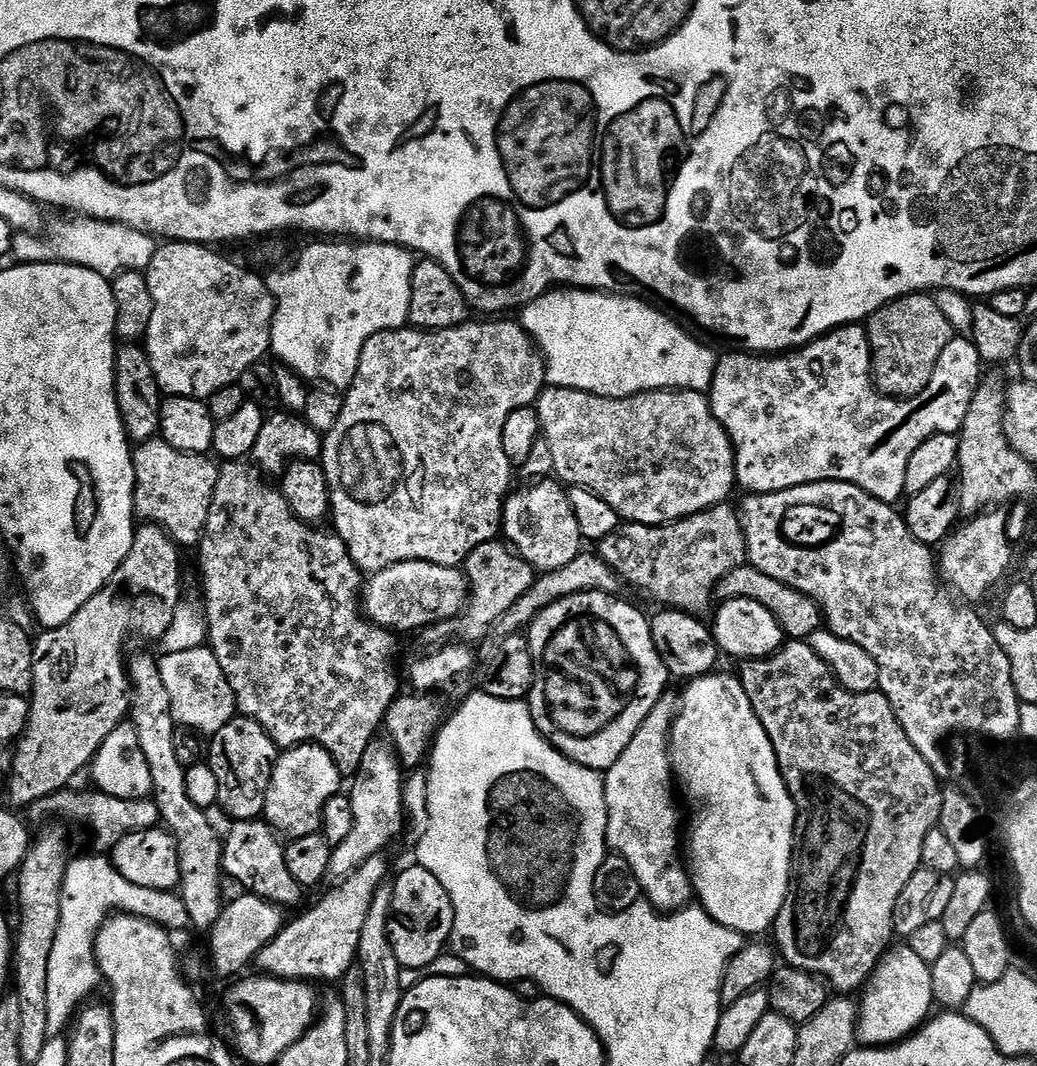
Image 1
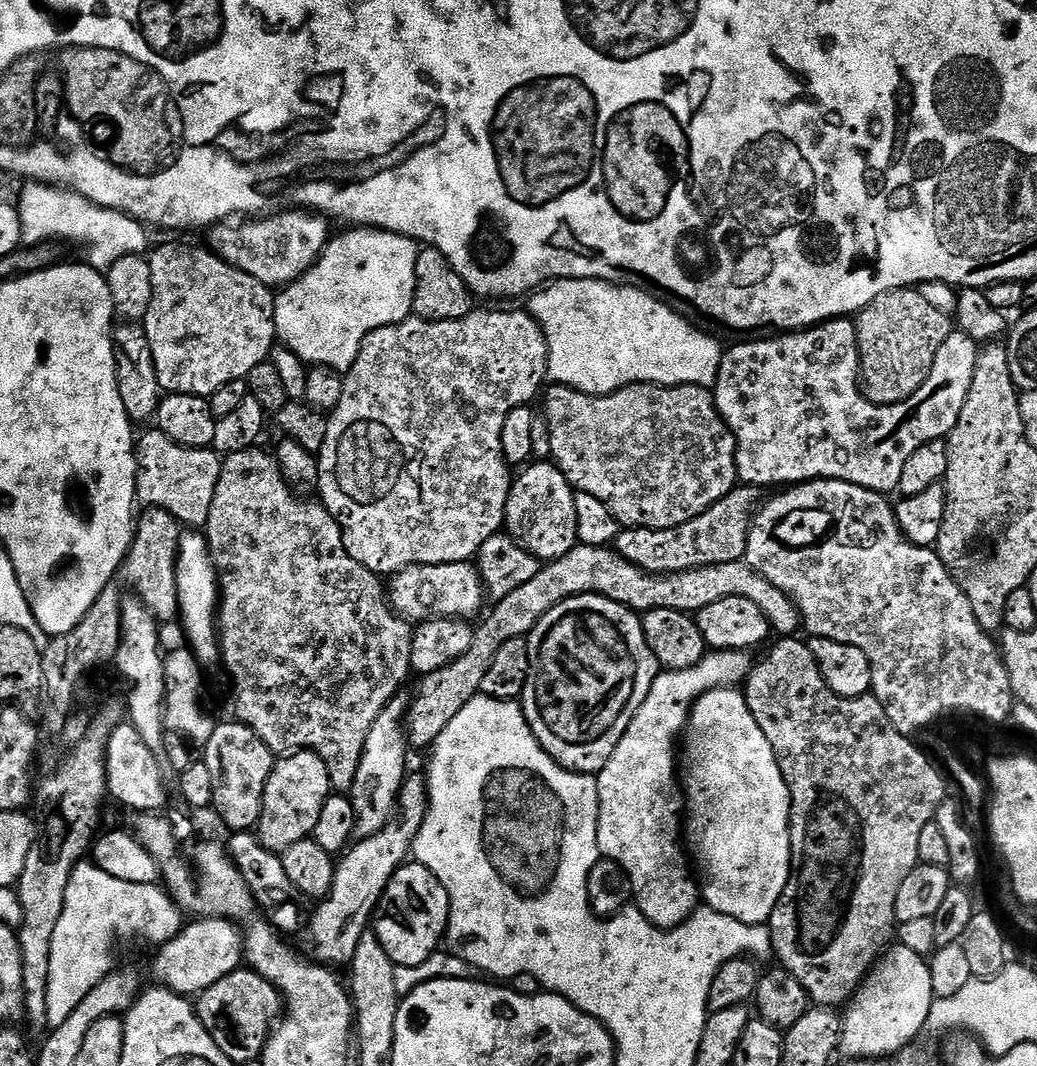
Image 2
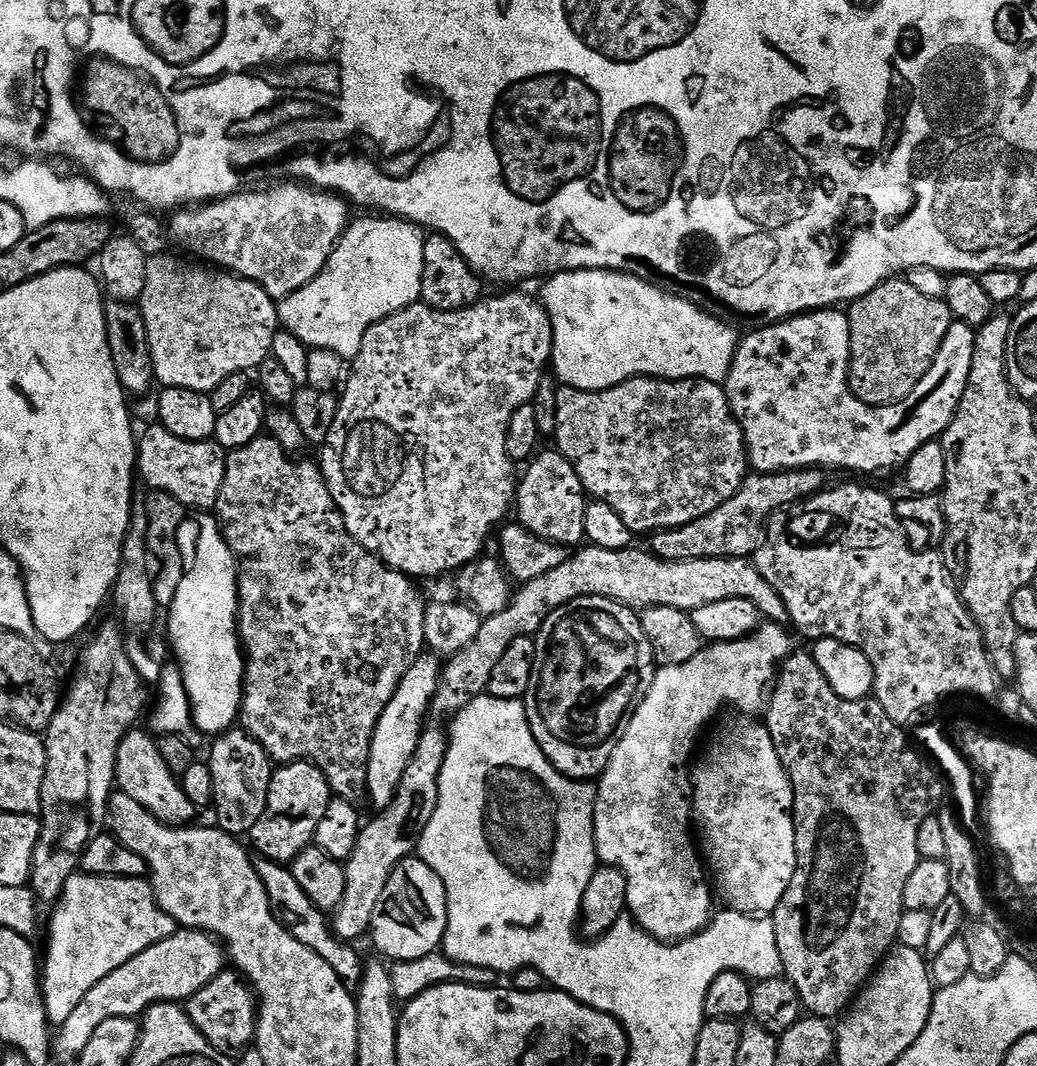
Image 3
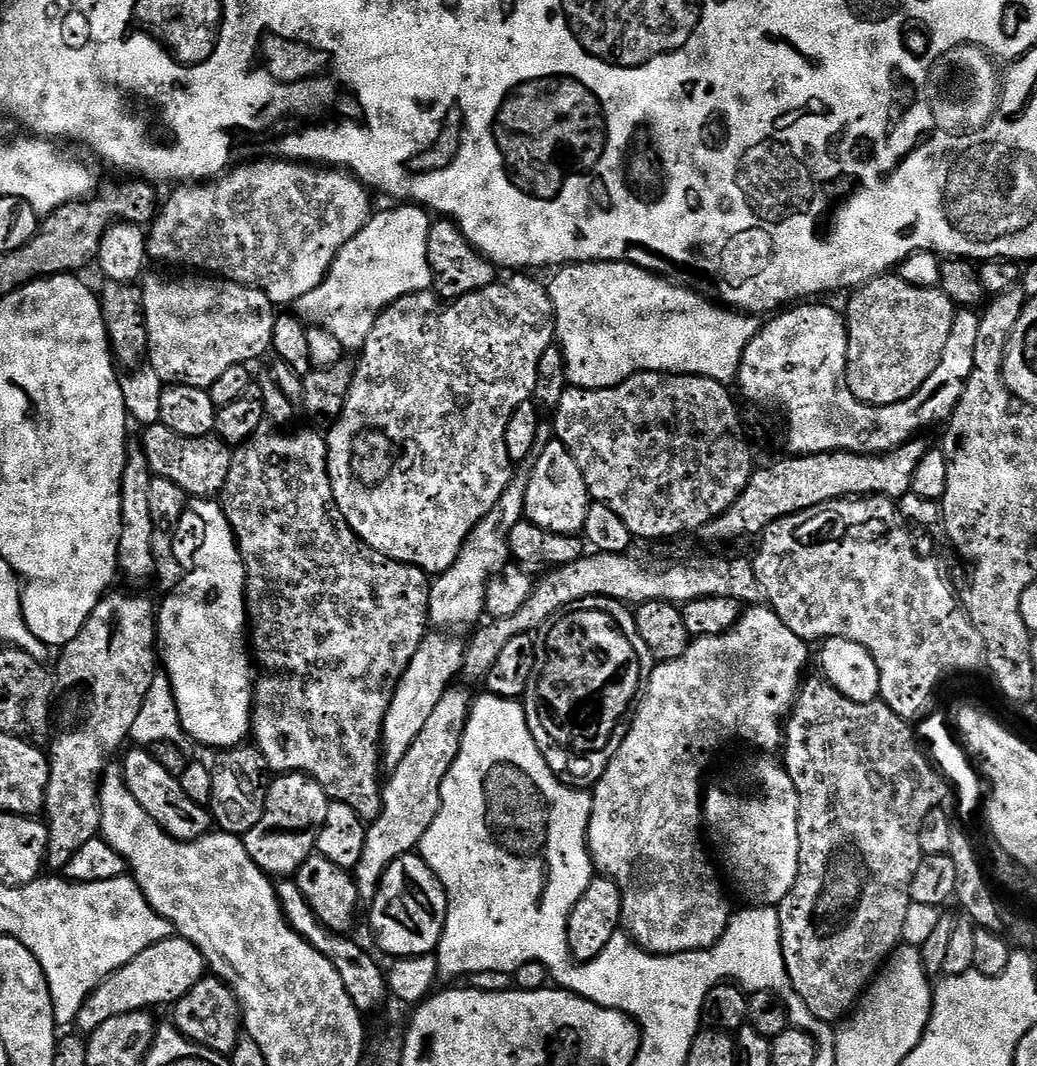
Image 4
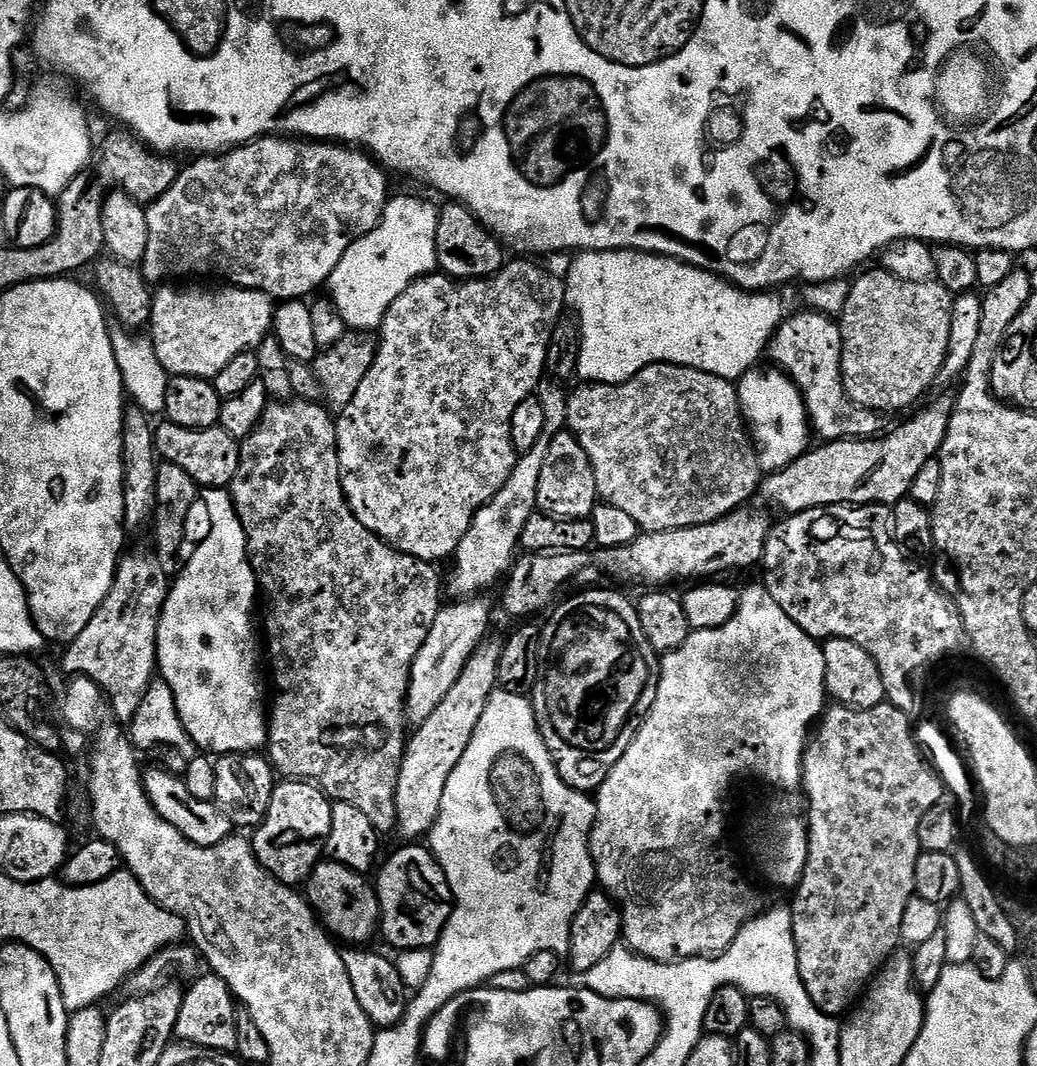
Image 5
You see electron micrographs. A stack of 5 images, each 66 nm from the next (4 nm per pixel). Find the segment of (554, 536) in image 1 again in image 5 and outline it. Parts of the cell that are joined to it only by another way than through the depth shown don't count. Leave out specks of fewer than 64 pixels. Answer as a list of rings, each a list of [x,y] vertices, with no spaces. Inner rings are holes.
[[[567,430],[560,431],[546,453],[546,462],[542,462],[542,475],[538,478],[538,492],[536,494],[536,506],[545,516],[555,516],[558,520],[587,520],[592,511],[596,509],[598,497],[596,483],[592,474],[592,467],[586,458],[586,450],[576,441],[576,437]]]

